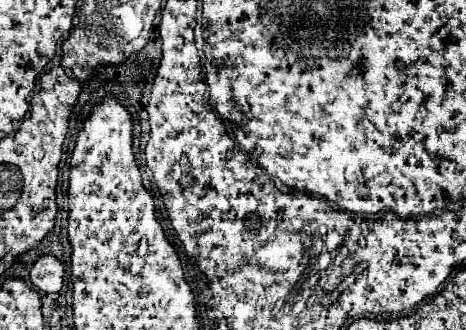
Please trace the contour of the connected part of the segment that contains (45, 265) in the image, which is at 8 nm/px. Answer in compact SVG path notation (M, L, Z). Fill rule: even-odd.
M50 254L40 256L30 270L30 280L38 290L44 292L58 292L62 288L62 276L64 276L64 268L60 260Z

